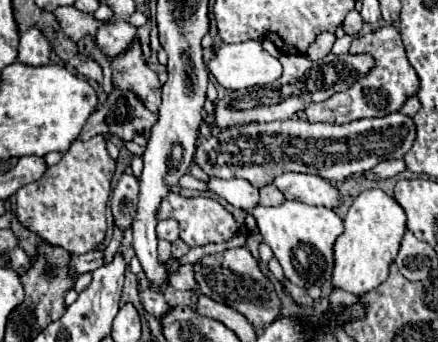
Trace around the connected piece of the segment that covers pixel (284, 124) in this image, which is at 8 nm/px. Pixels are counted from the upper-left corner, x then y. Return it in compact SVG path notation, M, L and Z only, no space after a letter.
M400 112L382 116L382 118L362 118L348 124L308 122L302 118L276 120L268 124L254 122L254 124L224 128L218 136L210 136L206 142L200 142L196 148L196 164L208 176L216 176L222 180L244 178L256 188L262 188L264 184L272 184L276 174L284 174L284 172L304 172L304 174L314 174L314 176L322 176L326 180L338 182L338 180L346 180L352 174L368 172L382 160L404 158L404 154L412 148L414 138L416 138L416 126L412 124L412 118Z

